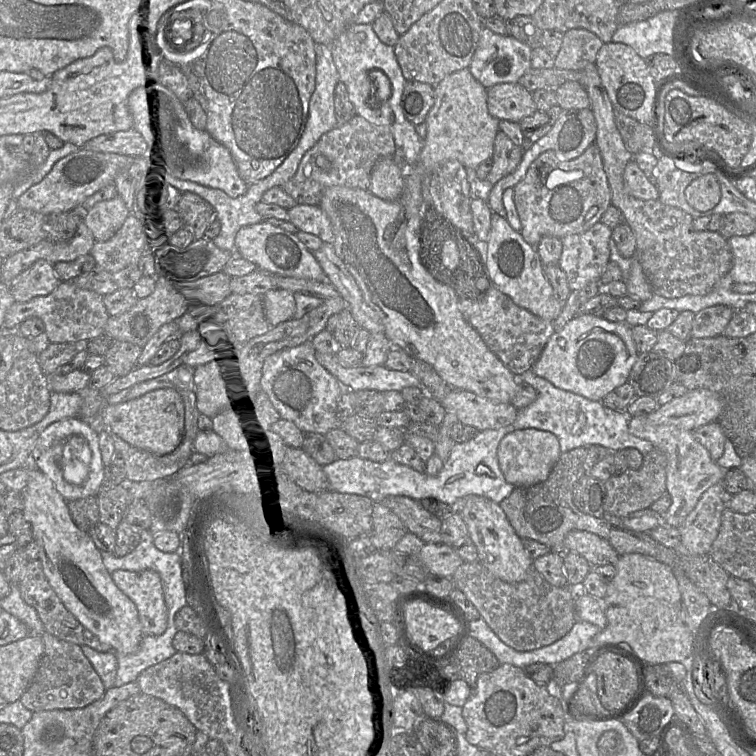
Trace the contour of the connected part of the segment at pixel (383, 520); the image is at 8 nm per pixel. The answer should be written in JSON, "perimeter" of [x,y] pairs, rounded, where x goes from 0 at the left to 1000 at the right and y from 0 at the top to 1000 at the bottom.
{"perimeter":[[[495,665],[491,712],[499,729],[520,729],[538,704],[538,698],[522,679],[505,665]]]}

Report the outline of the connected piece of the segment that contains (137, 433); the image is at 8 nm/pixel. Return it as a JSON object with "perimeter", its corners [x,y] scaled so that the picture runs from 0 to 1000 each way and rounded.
{"perimeter":[[[226,513],[209,515],[157,534],[140,536],[134,546],[136,565],[172,589],[208,602],[229,598],[243,577],[245,537],[238,521]]]}

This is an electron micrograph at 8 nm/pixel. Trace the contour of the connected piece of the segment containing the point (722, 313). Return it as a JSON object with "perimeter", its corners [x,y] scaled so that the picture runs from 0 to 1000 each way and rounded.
{"perimeter":[[[944,403],[919,415],[914,446],[938,447],[956,443],[971,411],[960,403]]]}

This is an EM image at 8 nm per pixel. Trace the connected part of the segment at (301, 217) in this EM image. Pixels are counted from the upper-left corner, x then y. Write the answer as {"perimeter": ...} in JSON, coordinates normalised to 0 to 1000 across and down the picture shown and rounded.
{"perimeter":[[[394,270],[381,276],[382,291],[397,304],[422,313],[427,320],[442,320],[438,294],[422,271]]]}

